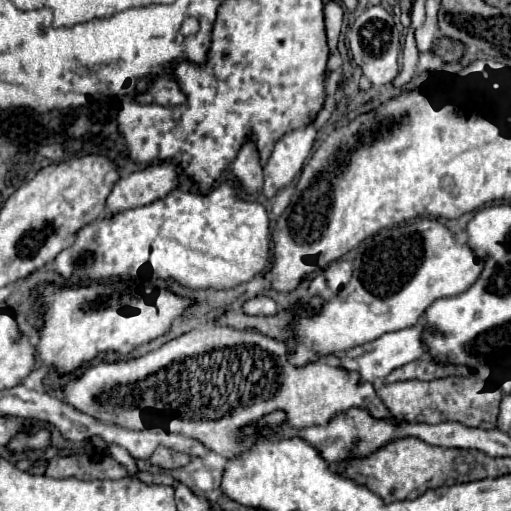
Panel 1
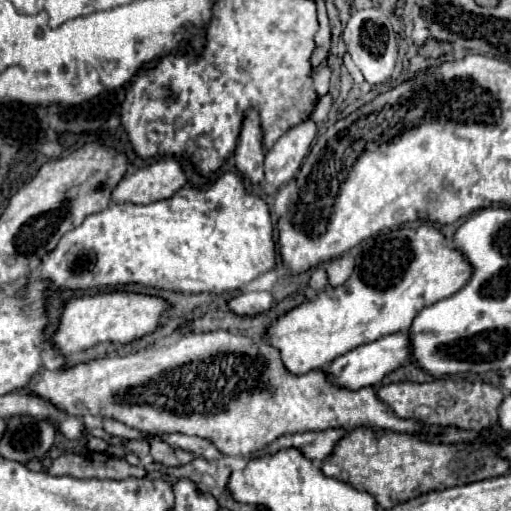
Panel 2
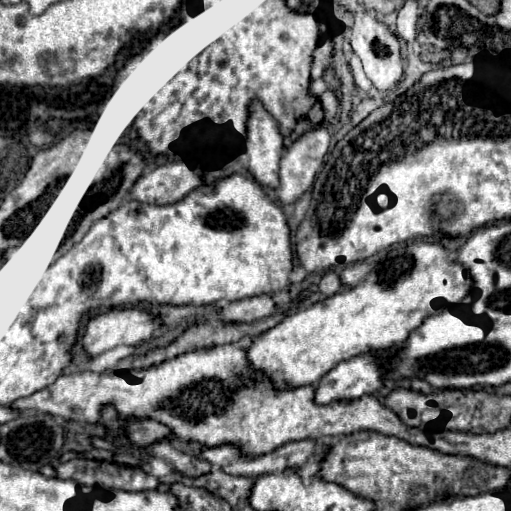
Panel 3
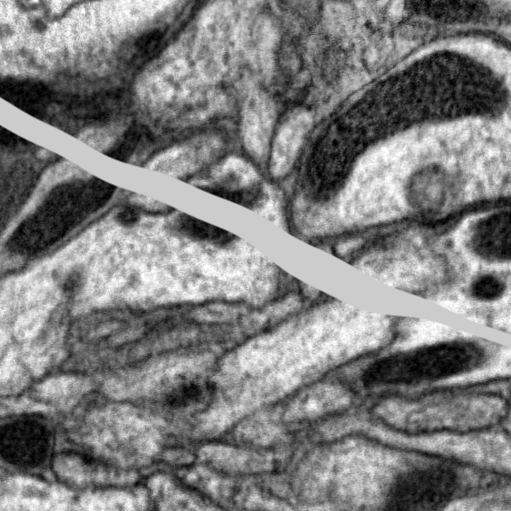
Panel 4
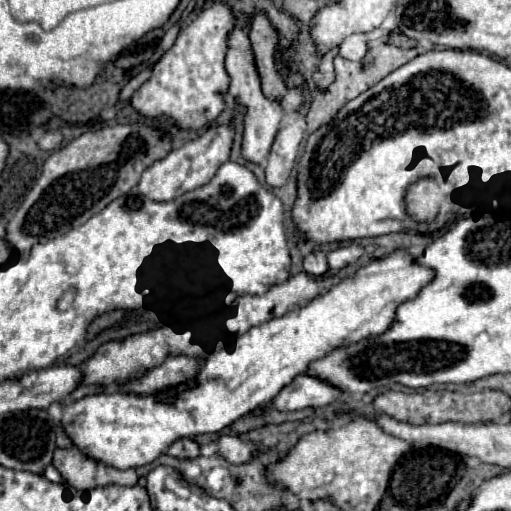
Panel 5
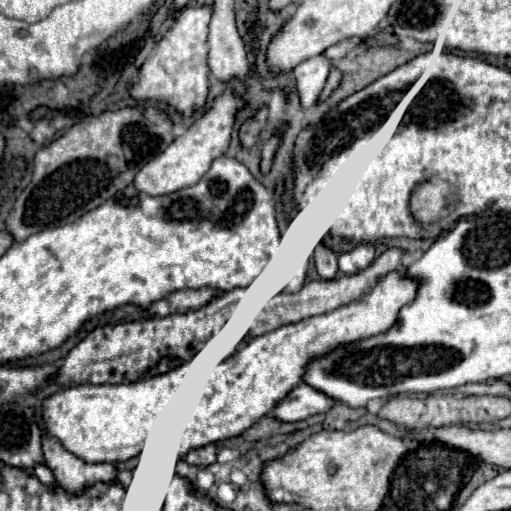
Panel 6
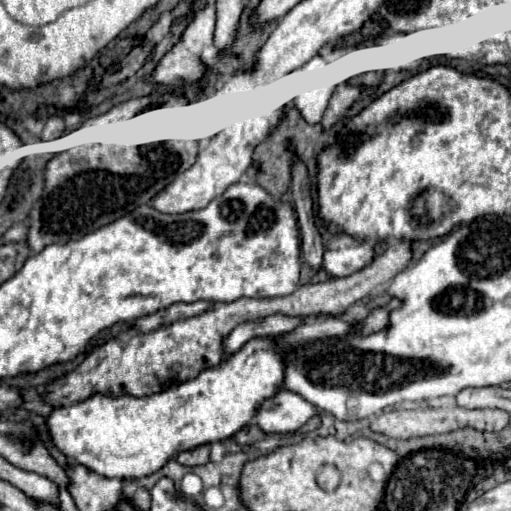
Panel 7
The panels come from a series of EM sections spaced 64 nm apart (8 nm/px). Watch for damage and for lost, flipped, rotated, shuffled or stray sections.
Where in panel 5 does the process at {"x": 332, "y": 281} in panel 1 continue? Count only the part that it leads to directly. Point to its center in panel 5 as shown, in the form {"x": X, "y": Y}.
{"x": 349, "y": 254}

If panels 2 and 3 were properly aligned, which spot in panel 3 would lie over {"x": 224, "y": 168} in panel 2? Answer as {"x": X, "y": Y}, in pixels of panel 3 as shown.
{"x": 233, "y": 176}

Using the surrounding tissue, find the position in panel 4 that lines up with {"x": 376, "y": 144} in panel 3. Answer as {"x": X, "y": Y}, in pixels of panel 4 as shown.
{"x": 363, "y": 122}

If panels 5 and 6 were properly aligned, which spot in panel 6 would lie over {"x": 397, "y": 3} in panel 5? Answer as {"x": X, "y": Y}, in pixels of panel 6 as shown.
{"x": 395, "y": 2}

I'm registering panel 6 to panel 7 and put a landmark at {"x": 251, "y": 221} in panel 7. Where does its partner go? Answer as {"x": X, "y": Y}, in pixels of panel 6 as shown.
{"x": 237, "y": 200}

